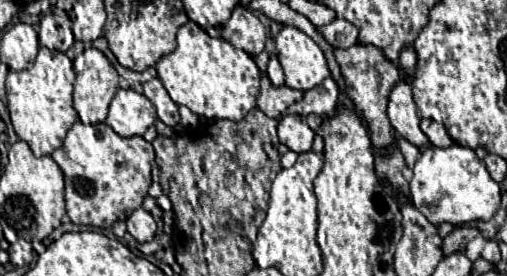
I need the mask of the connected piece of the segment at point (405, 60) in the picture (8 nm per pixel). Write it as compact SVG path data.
M404 48L402 54L400 54L400 68L402 68L402 74L404 74L406 82L410 82L410 78L412 78L414 64L416 64L416 52L414 52L414 48Z

